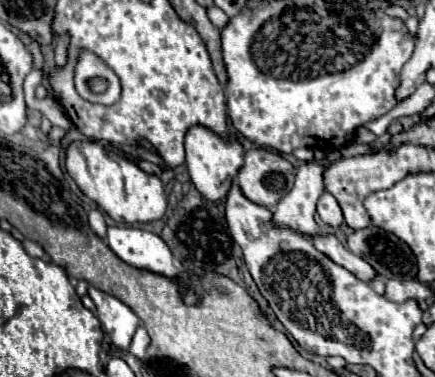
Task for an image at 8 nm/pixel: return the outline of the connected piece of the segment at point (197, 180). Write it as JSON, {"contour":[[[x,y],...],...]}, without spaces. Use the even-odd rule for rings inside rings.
{"contour":[[[201,124],[193,126],[185,136],[185,152],[187,152],[187,170],[191,176],[191,182],[195,188],[207,198],[207,200],[221,200],[227,196],[233,178],[237,176],[239,168],[243,166],[243,144],[239,144],[231,136],[221,136]]]}

